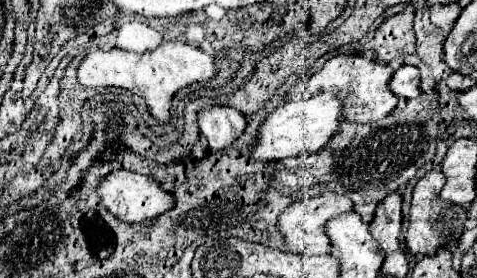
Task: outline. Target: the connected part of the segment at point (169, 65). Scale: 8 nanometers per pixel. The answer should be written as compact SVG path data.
M162 40L162 44L154 50L146 50L142 54L122 50L122 48L90 48L78 66L78 80L84 86L120 86L128 88L130 92L142 96L150 108L150 114L156 116L160 122L170 120L170 100L178 88L210 80L216 74L214 58L208 56L202 48L180 42L180 40Z

